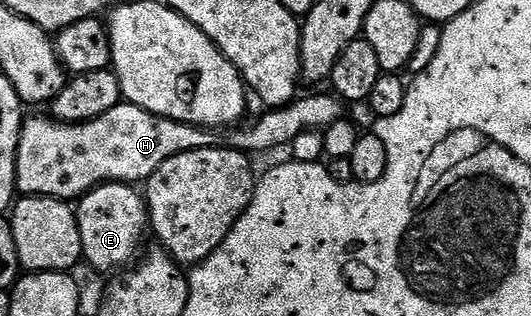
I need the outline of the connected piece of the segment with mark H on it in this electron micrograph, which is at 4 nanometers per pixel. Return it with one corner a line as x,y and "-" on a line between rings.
121,103
114,106
110,111
106,111
106,115
98,115
98,119
90,119
83,121
77,125
67,125
65,121
57,121
51,115
45,117
29,116
25,120
22,127
22,135
18,139
18,171
16,172
16,192
25,197
58,197
61,199
79,199
84,194
96,188
101,183
109,181
118,181
121,183
144,183
148,178
154,175
154,171
158,171
158,167
162,167
162,163
166,163
166,159
170,159
174,155
182,155
186,151
198,151
199,149
214,149
221,144
219,132
211,129
203,128
199,125
188,125
184,121
175,121
169,117
159,117
150,111
146,111
137,105
129,105

